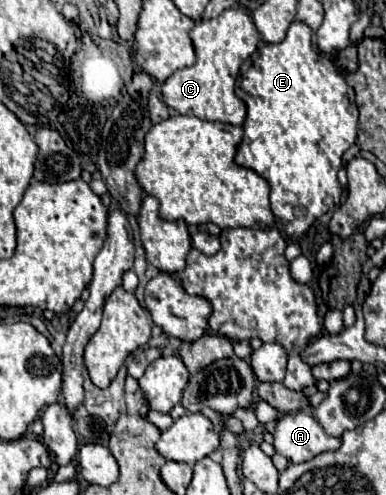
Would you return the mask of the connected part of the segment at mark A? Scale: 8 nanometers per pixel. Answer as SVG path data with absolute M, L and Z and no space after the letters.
M307 411L287 413L277 421L273 447L289 463L303 463L323 451L337 451L341 439L329 437Z

